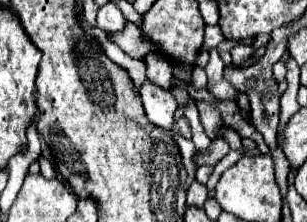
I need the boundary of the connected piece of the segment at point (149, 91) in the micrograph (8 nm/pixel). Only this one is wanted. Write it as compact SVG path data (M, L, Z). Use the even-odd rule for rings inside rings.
M145 78L145 82L141 84L141 90L139 90L139 96L143 100L147 118L155 126L161 126L163 130L171 130L173 114L177 110L177 102L175 102L173 94Z

